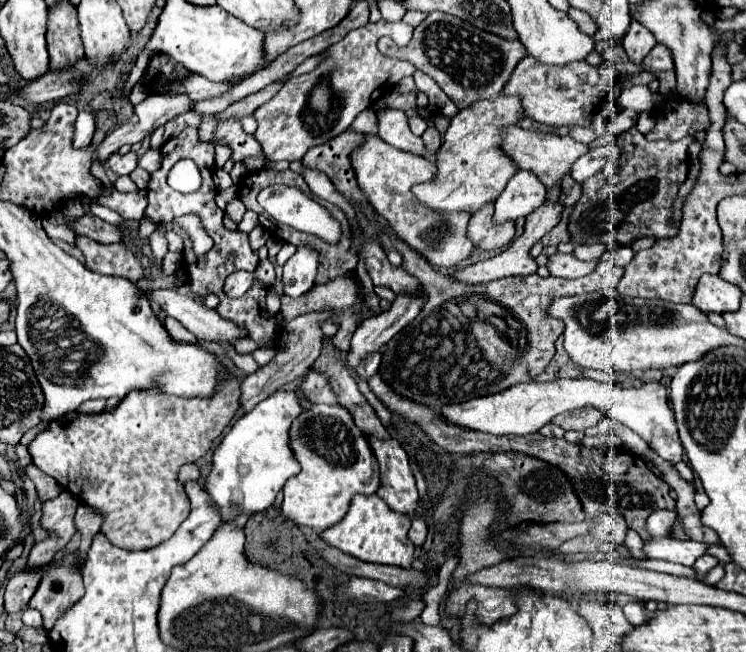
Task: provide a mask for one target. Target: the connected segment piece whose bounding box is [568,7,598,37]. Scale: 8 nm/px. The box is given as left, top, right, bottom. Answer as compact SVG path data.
M570 7L568 15L578 23L578 27L580 27L580 31L582 31L582 33L586 33L586 35L590 35L590 37L592 37L592 35L598 31L598 25L594 23L594 19L592 19L588 13L584 13L584 11L580 11L580 9Z

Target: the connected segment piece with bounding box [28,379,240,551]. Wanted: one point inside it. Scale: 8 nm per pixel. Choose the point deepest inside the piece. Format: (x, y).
(124, 463)

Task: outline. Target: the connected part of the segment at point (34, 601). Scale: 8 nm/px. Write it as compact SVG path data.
M76 553L56 561L54 567L44 573L38 591L28 603L28 607L38 609L42 613L46 631L50 631L56 621L84 595L82 575L78 569L72 567L74 557Z

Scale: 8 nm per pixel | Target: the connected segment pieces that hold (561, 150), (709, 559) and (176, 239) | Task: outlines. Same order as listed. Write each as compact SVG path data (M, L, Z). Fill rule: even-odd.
M508 127L506 129L506 141L504 141L504 151L516 161L518 169L526 169L538 175L538 179L546 187L560 187L564 175L572 171L572 165L578 157L586 155L590 151L588 145L574 141L570 135L558 137L552 133L536 133L536 131L526 131L522 127Z
M702 555L700 559L696 559L696 563L692 565L694 567L694 571L696 571L696 575L698 577L704 577L710 569L714 569L718 565L718 559L716 557L712 557L712 555Z
M164 225L164 229L166 229L166 237L168 237L168 247L170 247L170 251L178 251L178 253L180 253L180 251L184 249L184 239L182 239L178 233L174 233L170 225Z

